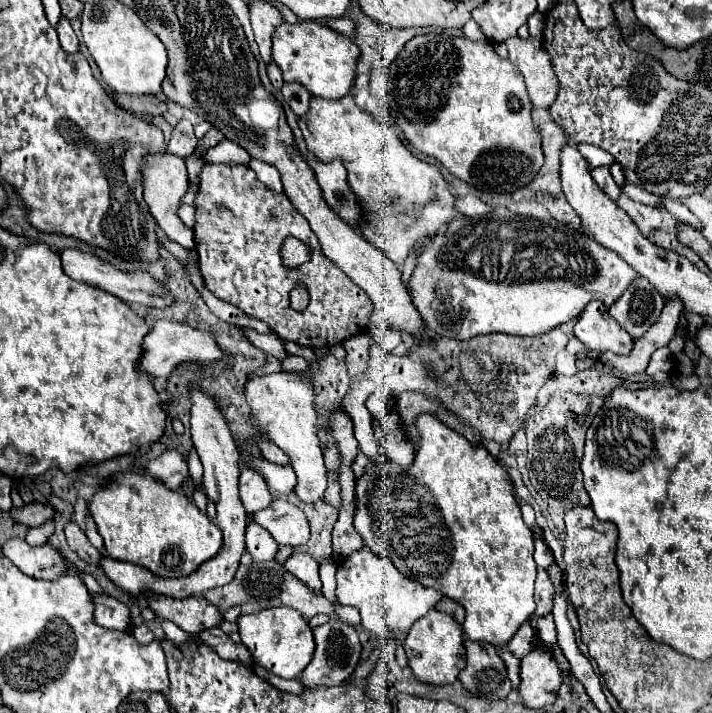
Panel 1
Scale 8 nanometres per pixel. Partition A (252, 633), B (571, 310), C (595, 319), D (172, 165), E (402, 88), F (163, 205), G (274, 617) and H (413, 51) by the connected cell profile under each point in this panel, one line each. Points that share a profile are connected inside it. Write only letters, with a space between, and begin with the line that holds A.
A G
B
C
D F
E H

